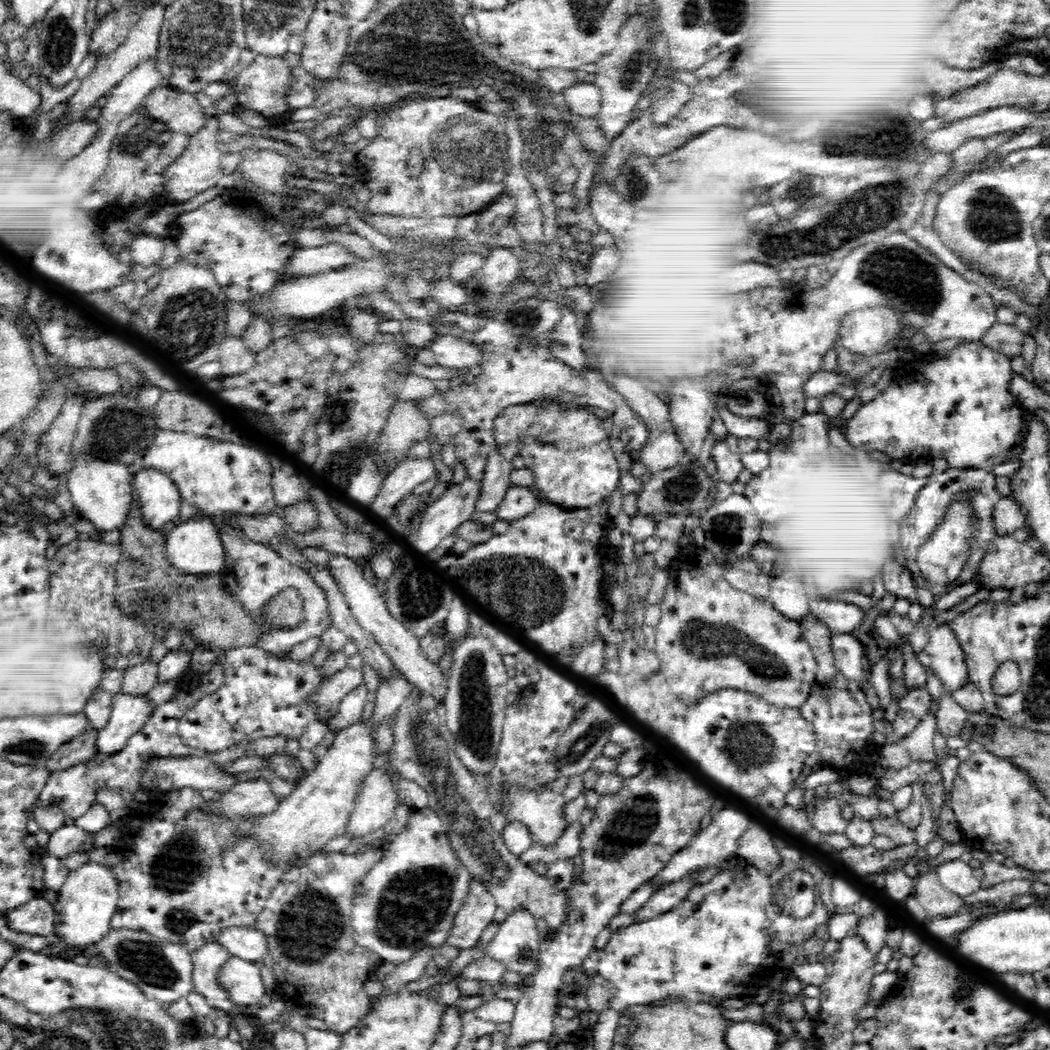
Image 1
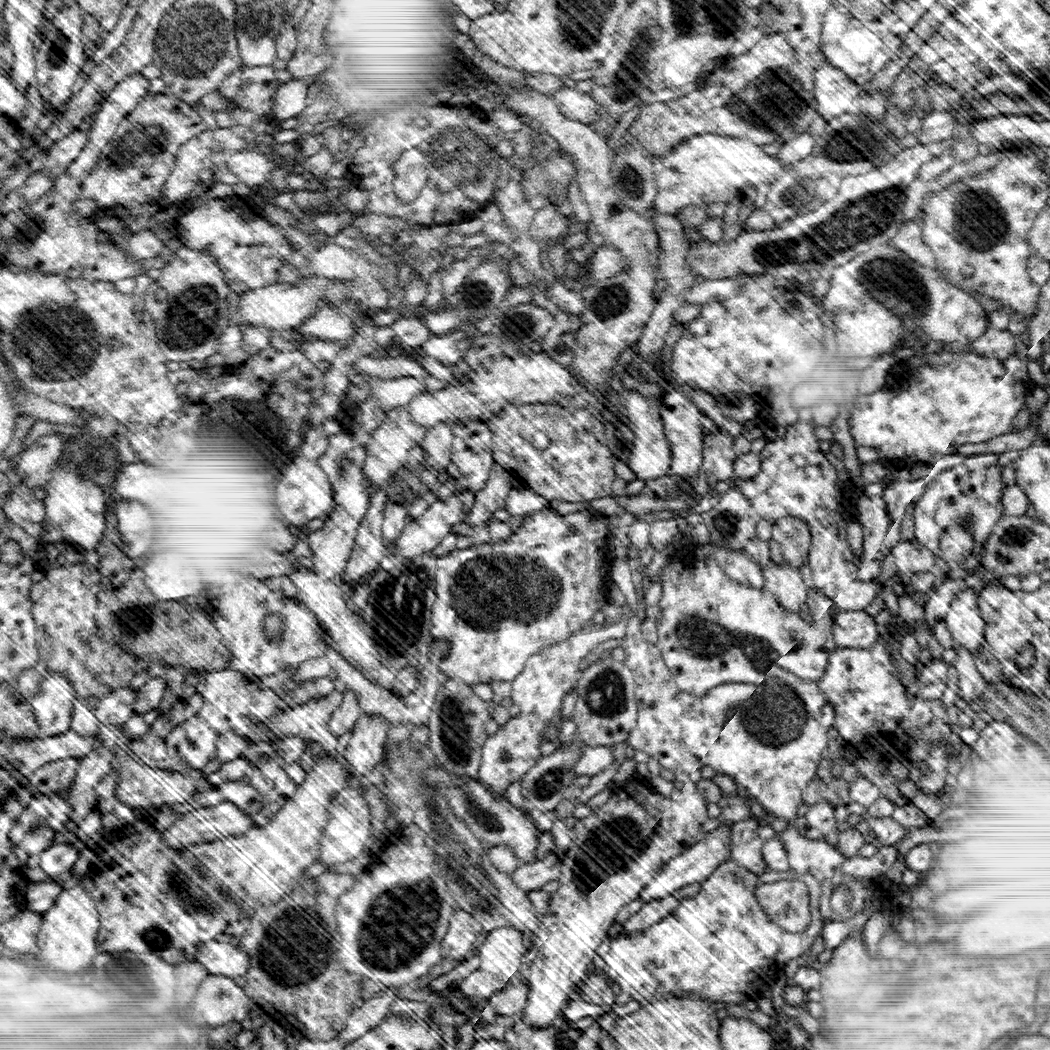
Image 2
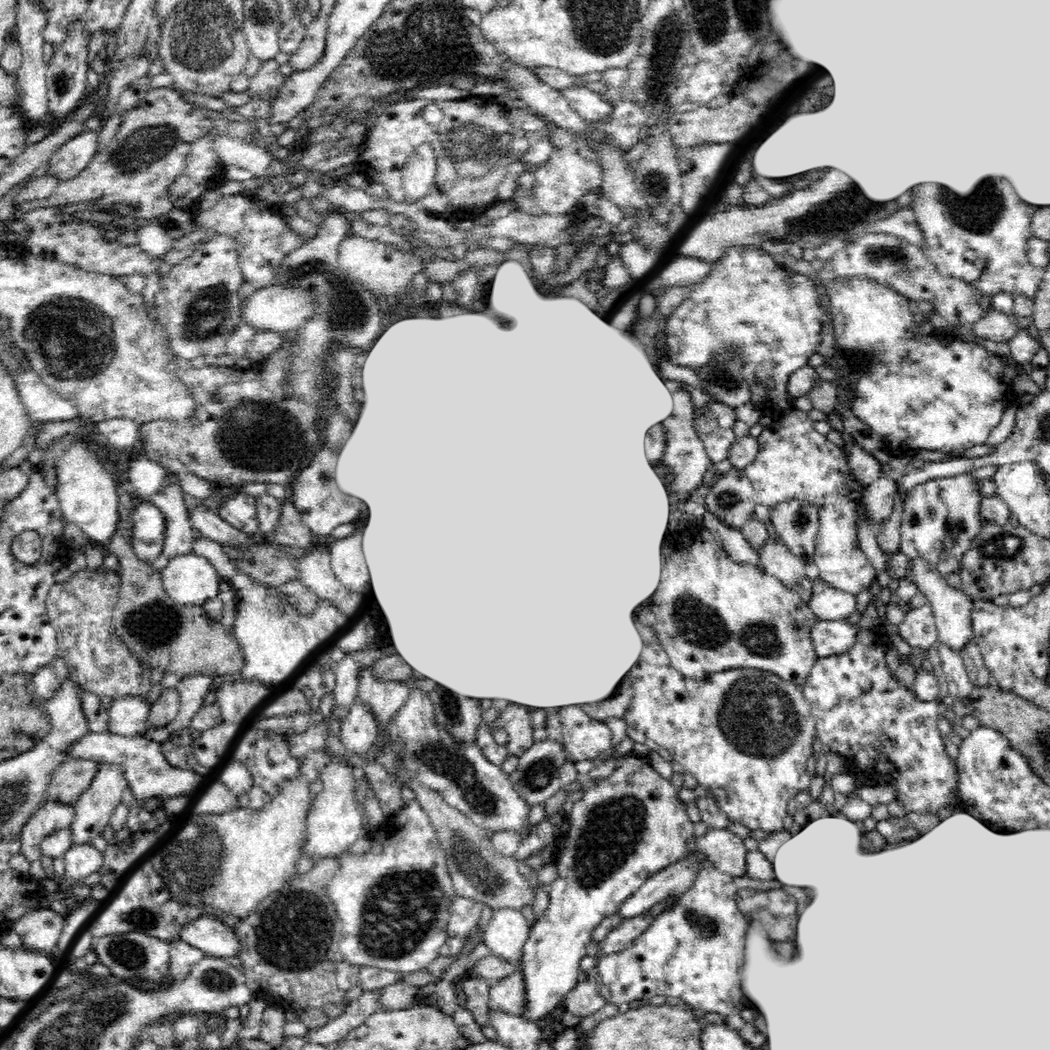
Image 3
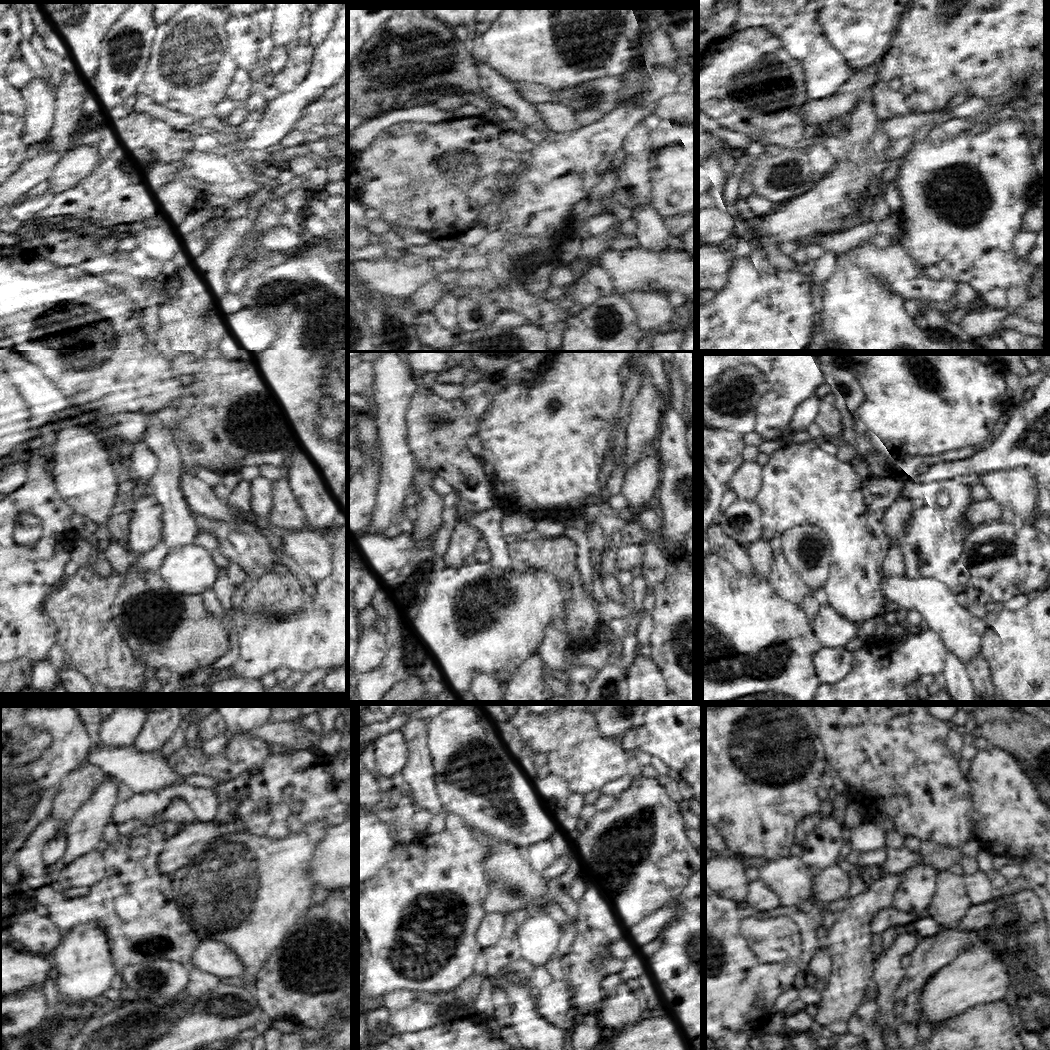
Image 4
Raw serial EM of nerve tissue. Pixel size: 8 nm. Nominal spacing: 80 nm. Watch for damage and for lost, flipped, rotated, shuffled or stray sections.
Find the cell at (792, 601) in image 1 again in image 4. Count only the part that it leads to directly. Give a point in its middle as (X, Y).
(787, 583)

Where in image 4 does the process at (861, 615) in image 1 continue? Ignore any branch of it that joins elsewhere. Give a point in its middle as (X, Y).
(833, 630)

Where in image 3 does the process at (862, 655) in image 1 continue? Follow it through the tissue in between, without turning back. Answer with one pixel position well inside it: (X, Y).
(830, 638)

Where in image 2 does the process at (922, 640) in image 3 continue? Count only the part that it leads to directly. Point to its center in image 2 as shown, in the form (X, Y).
(937, 607)

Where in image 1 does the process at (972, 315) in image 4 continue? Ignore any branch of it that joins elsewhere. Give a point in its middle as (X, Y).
(1008, 340)

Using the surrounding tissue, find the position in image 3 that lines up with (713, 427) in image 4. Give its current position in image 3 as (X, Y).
(702, 401)

